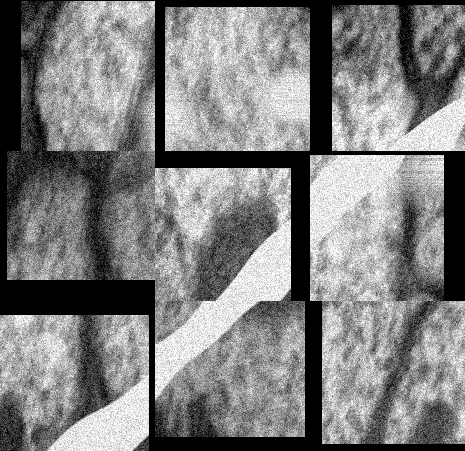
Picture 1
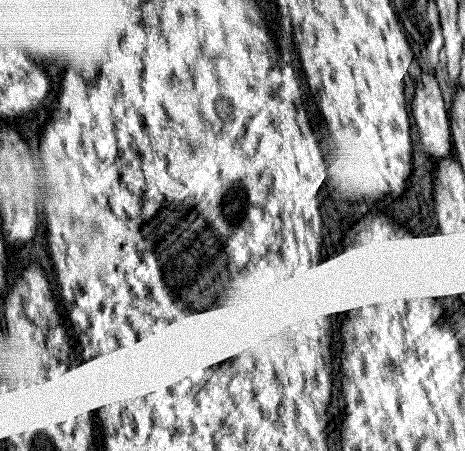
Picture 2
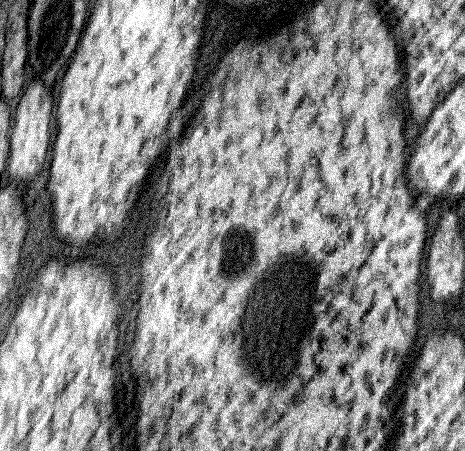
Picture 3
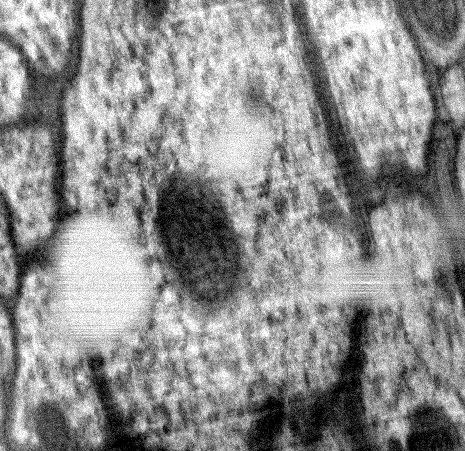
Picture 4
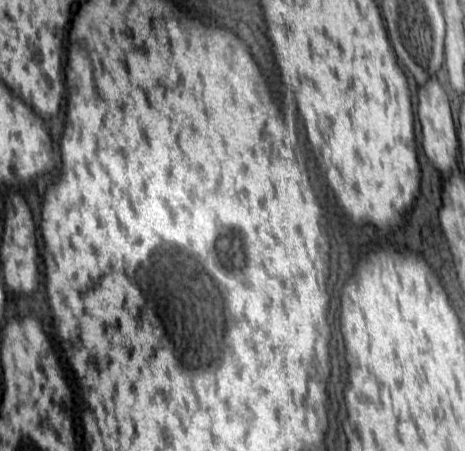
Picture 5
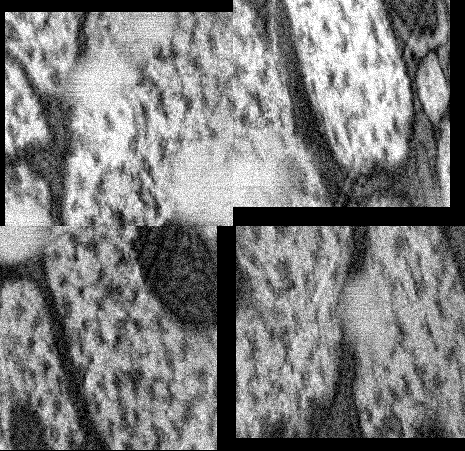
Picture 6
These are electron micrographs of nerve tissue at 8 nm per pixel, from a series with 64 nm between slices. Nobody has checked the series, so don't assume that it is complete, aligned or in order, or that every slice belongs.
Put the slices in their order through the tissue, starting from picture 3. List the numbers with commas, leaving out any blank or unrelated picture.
3, 5, 2, 6, 1, 4

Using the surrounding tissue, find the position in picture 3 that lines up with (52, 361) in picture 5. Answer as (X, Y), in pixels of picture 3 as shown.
(412, 361)

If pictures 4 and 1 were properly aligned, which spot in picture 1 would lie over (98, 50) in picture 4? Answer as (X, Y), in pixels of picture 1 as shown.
(384, 51)

